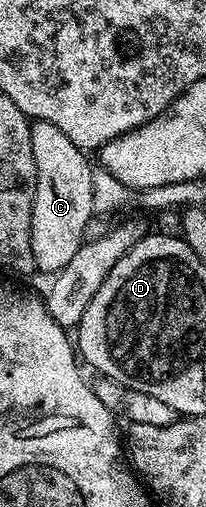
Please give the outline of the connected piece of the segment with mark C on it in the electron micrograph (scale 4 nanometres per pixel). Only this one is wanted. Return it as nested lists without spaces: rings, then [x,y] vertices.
[[[37,121],[31,127],[31,142],[33,143],[33,159],[37,163],[37,183],[35,184],[35,202],[31,216],[31,246],[36,270],[41,274],[56,275],[61,272],[73,255],[82,247],[86,224],[95,213],[93,207],[92,162],[87,162],[88,154],[76,147],[60,129],[53,123]]]

